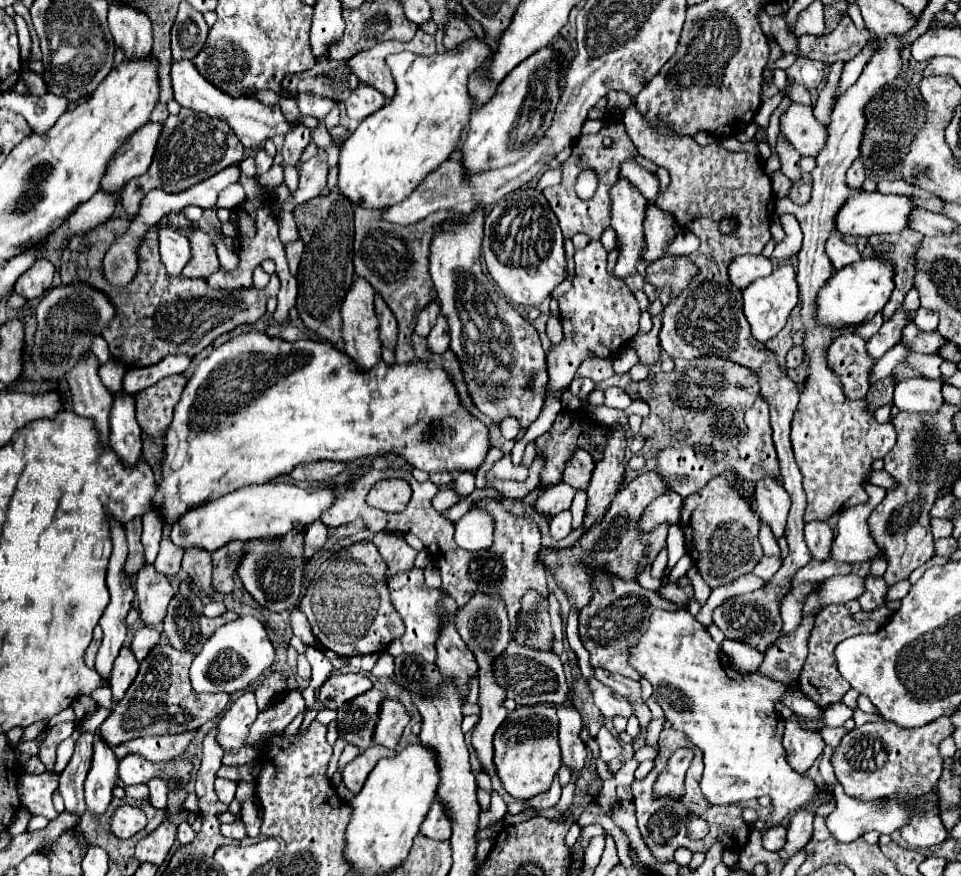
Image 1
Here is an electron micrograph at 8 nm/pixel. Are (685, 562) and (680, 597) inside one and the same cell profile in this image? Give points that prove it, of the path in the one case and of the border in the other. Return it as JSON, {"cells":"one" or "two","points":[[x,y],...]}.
{"cells":"two","points":[[669,582],[676,583],[681,578],[687,576]]}

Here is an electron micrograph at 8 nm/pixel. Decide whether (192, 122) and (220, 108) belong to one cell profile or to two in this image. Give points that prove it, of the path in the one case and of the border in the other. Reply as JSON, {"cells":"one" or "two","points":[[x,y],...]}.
{"cells":"two","points":[[183,108],[192,109],[192,111],[197,111],[198,113],[205,113],[210,117],[215,117],[217,120],[228,123],[247,152]]}

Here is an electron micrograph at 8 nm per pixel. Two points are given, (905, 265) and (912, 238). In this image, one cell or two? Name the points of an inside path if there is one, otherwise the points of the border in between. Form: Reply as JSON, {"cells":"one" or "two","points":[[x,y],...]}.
{"cells":"one","points":[[899,248]]}

